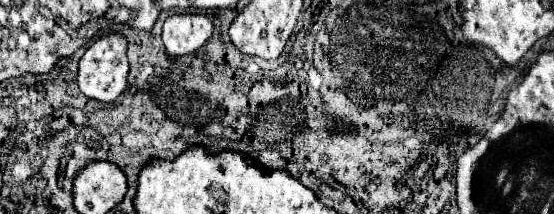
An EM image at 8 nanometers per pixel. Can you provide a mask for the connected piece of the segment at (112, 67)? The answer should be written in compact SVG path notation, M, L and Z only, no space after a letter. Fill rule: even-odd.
M110 32L108 36L98 38L80 58L78 86L88 98L96 98L100 102L114 102L126 88L126 76L128 76L128 58L124 54L124 34L120 32Z

